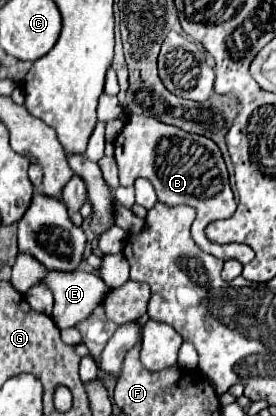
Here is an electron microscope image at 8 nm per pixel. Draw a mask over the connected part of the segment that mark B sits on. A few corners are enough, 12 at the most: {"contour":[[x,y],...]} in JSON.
{"contour":[[130,113],[114,141],[120,185],[146,177],[166,205],[192,205],[196,245],[242,265],[206,225],[236,201],[216,143]]}

